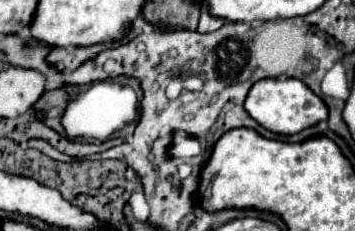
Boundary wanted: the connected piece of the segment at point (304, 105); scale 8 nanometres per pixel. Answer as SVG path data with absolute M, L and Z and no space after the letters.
M275 77L275 79L257 81L247 93L245 111L267 131L279 133L279 135L295 135L327 119L325 103L303 81L291 79L291 77Z

